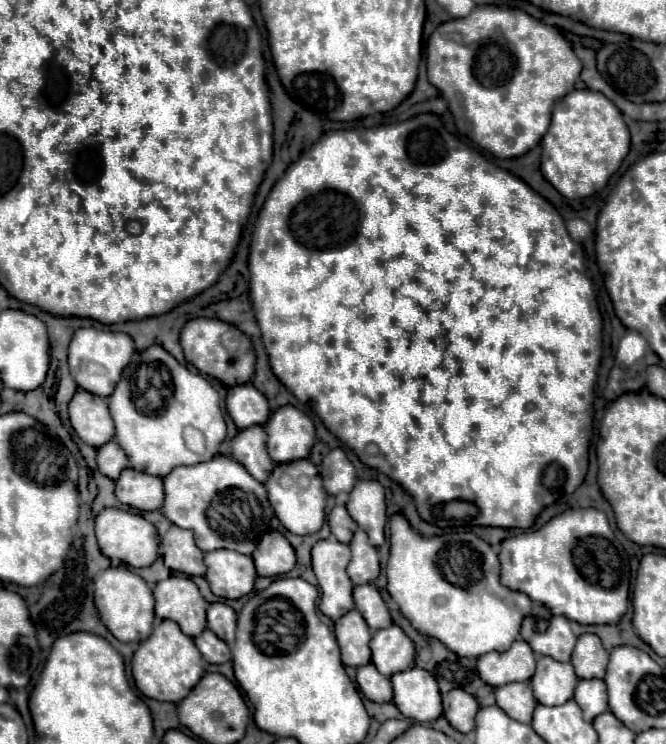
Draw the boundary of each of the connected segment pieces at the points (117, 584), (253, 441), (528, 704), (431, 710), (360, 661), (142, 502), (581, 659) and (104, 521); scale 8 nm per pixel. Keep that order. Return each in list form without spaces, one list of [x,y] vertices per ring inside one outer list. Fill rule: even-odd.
[[[110,566],[96,576],[94,604],[106,628],[110,628],[110,632],[120,642],[140,642],[150,636],[154,622],[152,590],[138,574],[130,572],[126,566]]]
[[[262,426],[246,428],[238,432],[238,436],[232,440],[234,460],[244,464],[244,468],[260,482],[266,482],[274,468],[274,462],[270,460],[264,444],[266,444],[266,436]]]
[[[512,682],[496,688],[496,704],[514,720],[530,724],[536,708],[536,698],[528,682]]]
[[[414,666],[394,674],[390,680],[394,686],[394,704],[404,716],[418,722],[430,722],[442,714],[438,684],[424,668]]]
[[[358,610],[344,614],[336,622],[336,640],[342,650],[342,662],[346,666],[364,666],[370,662],[368,642],[372,638],[370,628]]]
[[[126,468],[116,480],[116,496],[122,504],[138,510],[160,510],[164,502],[162,478]]]
[[[582,634],[572,652],[572,666],[578,678],[604,678],[608,664],[608,650],[596,634]]]
[[[104,508],[96,516],[96,538],[98,538],[100,550],[110,560],[124,562],[124,564],[128,564],[132,568],[152,566],[154,560],[158,558],[158,534],[156,534],[156,528],[154,528],[152,522],[148,522],[140,514],[132,514],[132,512],[118,510],[118,508]]]

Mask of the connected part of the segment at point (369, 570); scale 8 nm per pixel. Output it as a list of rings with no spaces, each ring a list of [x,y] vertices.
[[[360,528],[356,530],[354,540],[350,542],[352,548],[352,560],[348,564],[348,576],[352,582],[358,584],[370,584],[380,576],[380,562],[376,548],[368,542],[368,534]]]

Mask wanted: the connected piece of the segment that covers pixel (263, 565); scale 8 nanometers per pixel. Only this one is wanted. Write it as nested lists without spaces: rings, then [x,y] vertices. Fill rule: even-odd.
[[[280,532],[264,534],[252,558],[258,576],[280,576],[296,566],[296,552]]]

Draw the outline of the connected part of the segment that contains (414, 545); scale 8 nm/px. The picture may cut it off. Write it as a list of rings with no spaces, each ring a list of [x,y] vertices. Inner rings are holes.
[[[396,514],[390,520],[390,560],[386,570],[388,592],[392,600],[400,606],[400,612],[412,622],[414,628],[418,628],[422,634],[438,638],[442,644],[446,644],[448,650],[456,652],[458,656],[478,658],[492,650],[496,652],[508,650],[510,644],[520,634],[524,616],[528,616],[528,612],[532,610],[530,598],[520,592],[504,590],[504,594],[496,594],[496,590],[500,590],[498,572],[500,572],[500,562],[496,552],[492,550],[490,544],[486,544],[472,532],[466,534],[454,532],[454,534],[424,538],[410,528],[408,520],[402,514]]]

